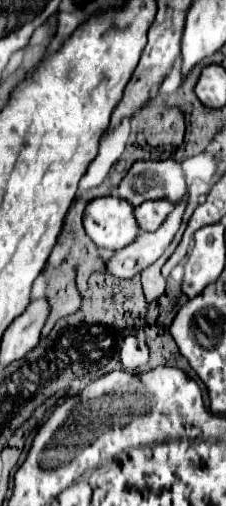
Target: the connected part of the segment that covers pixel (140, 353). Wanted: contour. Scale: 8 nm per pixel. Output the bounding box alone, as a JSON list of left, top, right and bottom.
[119,335,149,371]

